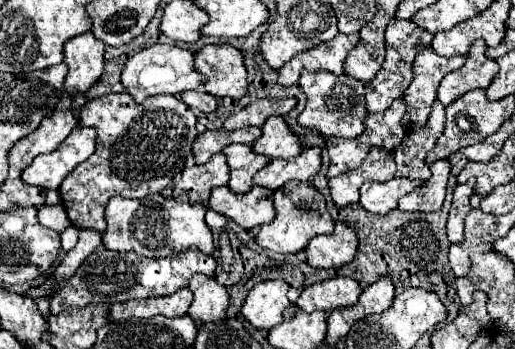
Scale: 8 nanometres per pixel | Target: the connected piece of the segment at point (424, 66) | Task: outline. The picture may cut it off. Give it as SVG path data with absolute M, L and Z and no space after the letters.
M425 48L421 54L417 54L413 64L413 74L415 74L413 82L403 94L403 100L407 104L403 126L407 136L425 126L431 106L435 102L437 86L443 80L443 76L453 70L459 70L463 64L465 64L465 56L443 58L433 54L431 48Z

